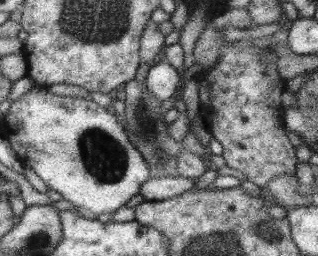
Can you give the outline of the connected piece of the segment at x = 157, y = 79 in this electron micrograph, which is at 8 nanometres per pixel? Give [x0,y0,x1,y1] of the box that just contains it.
[143,59,181,101]

